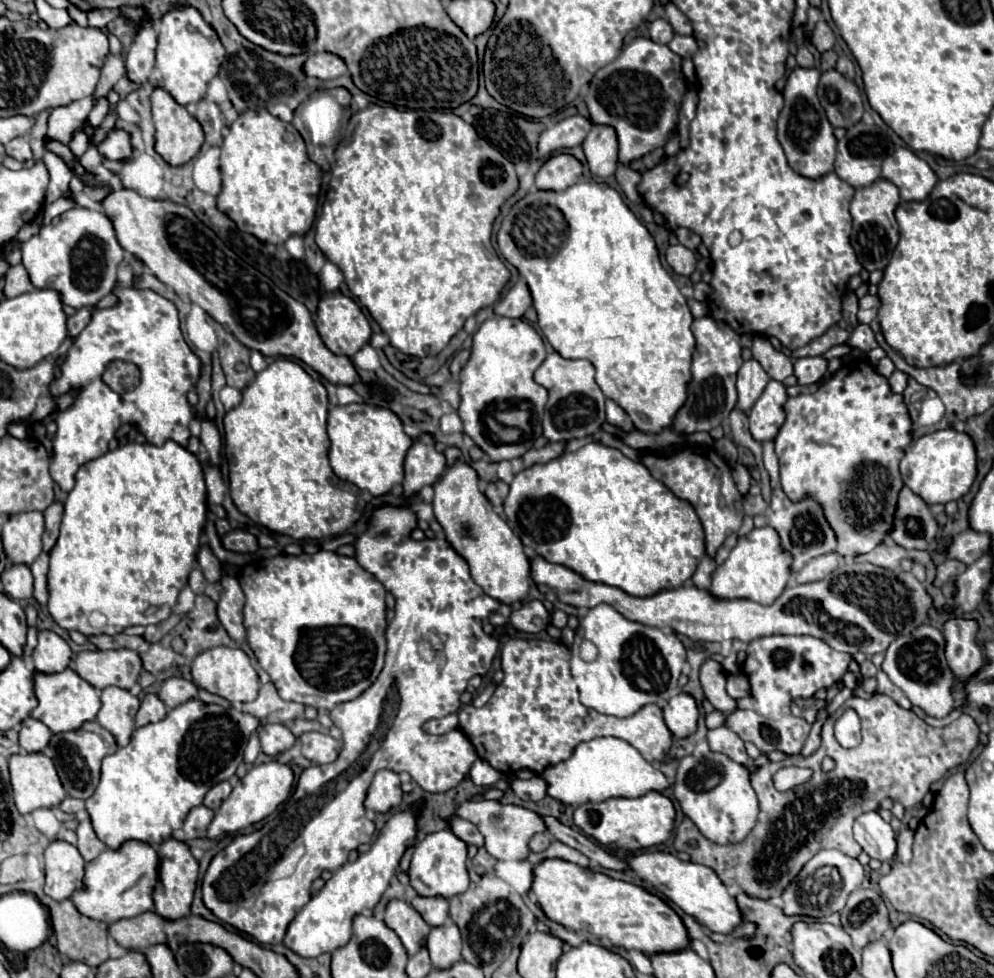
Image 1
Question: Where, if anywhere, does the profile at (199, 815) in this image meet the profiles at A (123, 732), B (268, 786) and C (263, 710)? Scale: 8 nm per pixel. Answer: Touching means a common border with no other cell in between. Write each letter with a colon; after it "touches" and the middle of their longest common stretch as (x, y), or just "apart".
A: apart
B: touches (209, 824)
C: apart

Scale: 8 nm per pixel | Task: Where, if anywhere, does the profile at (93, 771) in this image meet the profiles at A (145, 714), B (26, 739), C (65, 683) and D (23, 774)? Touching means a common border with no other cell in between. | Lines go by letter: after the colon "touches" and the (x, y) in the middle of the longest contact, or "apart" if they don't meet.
A: apart
B: touches (49, 742)
C: touches (74, 728)
D: touches (57, 772)

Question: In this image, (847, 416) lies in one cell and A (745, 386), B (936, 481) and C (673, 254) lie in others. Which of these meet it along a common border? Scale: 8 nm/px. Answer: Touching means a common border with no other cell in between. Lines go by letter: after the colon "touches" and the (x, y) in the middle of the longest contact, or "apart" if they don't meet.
A: apart
B: touches (899, 463)
C: apart

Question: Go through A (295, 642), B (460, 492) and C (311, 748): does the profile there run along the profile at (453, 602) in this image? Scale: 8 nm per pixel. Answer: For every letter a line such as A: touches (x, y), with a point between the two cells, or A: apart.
A: touches (374, 680)
B: touches (470, 572)
C: touches (334, 760)

